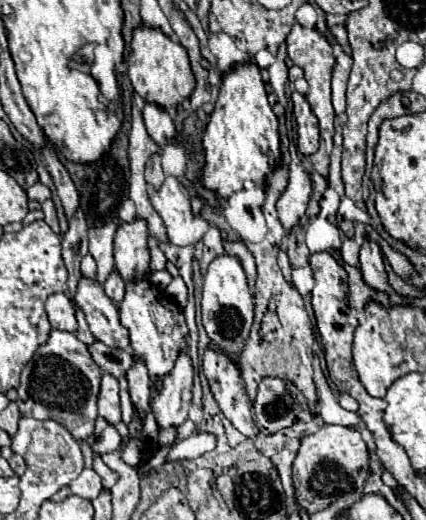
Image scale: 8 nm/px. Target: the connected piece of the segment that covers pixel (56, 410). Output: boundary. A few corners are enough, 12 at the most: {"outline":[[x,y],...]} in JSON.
{"outline":[[52,330],[22,370],[20,416],[90,440],[102,372]]}

